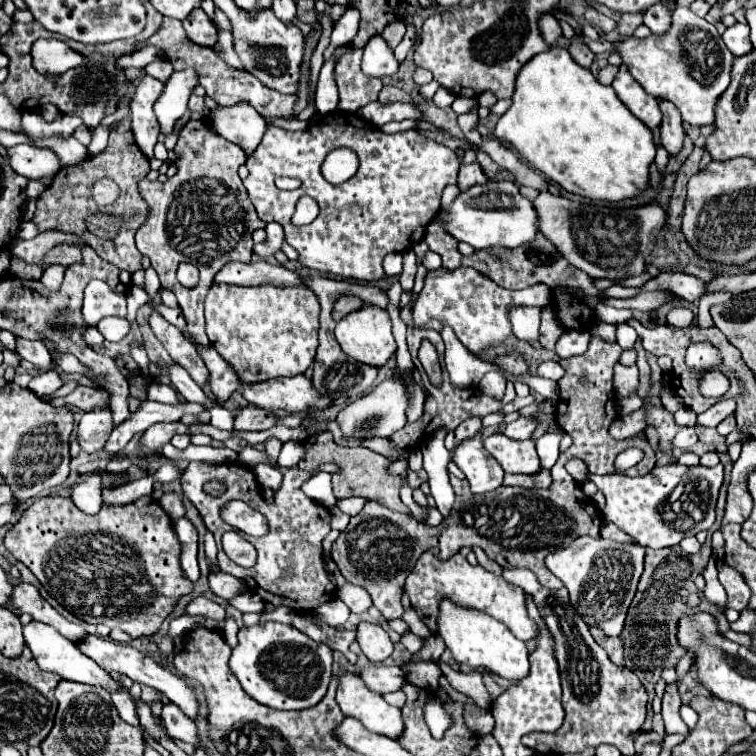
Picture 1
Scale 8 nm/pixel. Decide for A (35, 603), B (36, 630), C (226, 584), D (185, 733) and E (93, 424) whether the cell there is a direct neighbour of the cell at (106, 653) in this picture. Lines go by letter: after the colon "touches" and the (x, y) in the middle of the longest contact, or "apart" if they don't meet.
A: touches (80, 637)
B: touches (91, 658)
C: apart
D: touches (181, 710)
E: apart

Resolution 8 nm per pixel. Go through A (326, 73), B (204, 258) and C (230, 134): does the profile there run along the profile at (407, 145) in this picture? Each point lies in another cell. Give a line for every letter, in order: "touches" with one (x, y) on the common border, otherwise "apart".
A: touches (329, 112)
B: touches (251, 202)
C: touches (258, 143)

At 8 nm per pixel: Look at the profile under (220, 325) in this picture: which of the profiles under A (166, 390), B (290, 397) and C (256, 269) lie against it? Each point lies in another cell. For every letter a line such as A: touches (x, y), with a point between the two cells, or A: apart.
A: apart
B: touches (272, 377)
C: touches (259, 285)

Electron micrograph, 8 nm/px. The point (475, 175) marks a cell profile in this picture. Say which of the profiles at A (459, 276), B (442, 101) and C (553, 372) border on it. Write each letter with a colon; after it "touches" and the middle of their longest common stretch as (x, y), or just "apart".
A: apart
B: apart
C: apart

